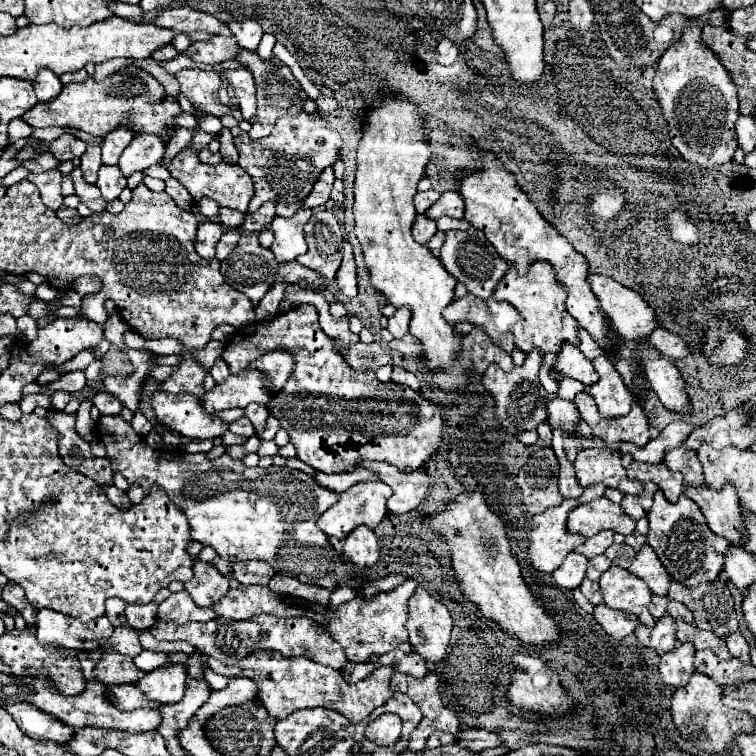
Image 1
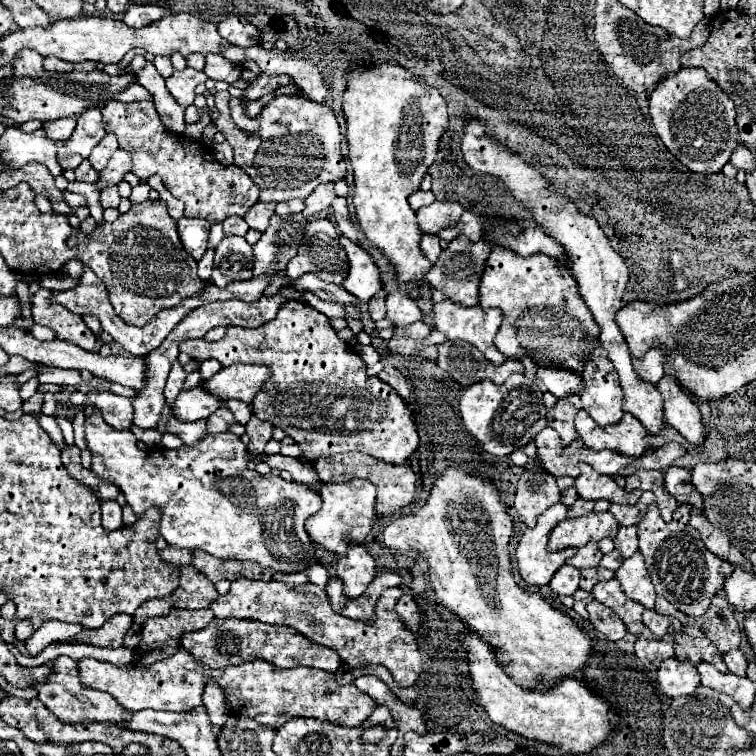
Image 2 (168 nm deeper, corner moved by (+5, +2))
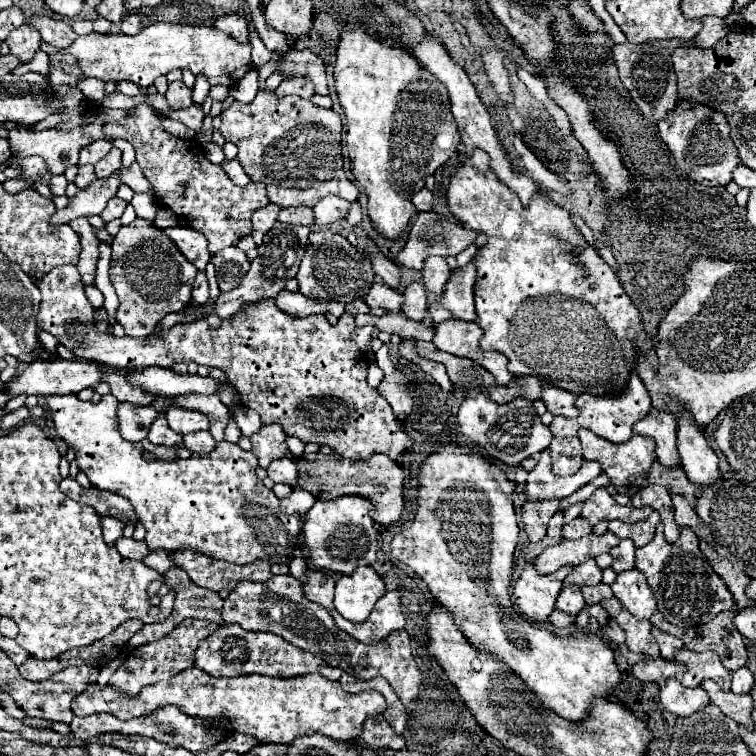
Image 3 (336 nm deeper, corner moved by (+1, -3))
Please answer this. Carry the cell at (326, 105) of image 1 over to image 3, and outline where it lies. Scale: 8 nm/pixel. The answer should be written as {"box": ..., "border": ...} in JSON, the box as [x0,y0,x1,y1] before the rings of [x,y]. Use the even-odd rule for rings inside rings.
{"box":[278,50,328,94],"border":[[[290,50],[288,54],[282,56],[278,68],[280,68],[278,72],[282,72],[286,78],[292,78],[292,76],[310,78],[316,86],[316,94],[328,94],[326,70],[318,54],[310,50]]]}

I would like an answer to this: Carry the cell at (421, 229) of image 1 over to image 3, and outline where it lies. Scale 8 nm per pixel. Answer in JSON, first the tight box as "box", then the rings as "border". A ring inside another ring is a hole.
{"box":[422,256,450,296],"border":[[[432,256],[432,258],[426,260],[424,270],[422,270],[422,278],[424,278],[424,284],[426,284],[428,292],[432,292],[436,296],[444,294],[448,276],[450,276],[450,268],[448,268],[448,264],[446,264],[444,258]]]}

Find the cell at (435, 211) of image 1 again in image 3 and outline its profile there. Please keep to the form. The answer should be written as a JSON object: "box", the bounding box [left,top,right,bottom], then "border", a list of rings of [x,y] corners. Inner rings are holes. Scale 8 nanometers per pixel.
{"box":[394,212,476,270],"border":[[[420,212],[412,224],[412,230],[410,230],[410,236],[402,248],[402,252],[396,254],[394,258],[394,264],[398,266],[406,266],[410,270],[422,270],[424,268],[424,260],[428,256],[440,256],[440,258],[446,258],[446,256],[458,256],[462,250],[466,250],[474,240],[476,240],[476,232],[472,230],[466,230],[462,228],[460,224],[454,224],[454,222],[448,222],[444,216],[440,214],[434,214],[434,212]]]}

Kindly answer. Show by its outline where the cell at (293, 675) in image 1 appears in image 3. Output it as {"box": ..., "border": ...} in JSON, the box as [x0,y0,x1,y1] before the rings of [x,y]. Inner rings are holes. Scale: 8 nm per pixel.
{"box":[72,666,386,744],"border":[[[192,666],[169,682],[146,686],[136,698],[128,698],[110,686],[100,690],[92,684],[72,700],[72,712],[76,716],[108,712],[120,720],[130,720],[140,718],[166,704],[174,704],[190,716],[218,718],[228,732],[252,734],[264,744],[292,744],[296,736],[306,734],[324,734],[334,740],[352,740],[360,736],[366,718],[382,714],[386,710],[386,700],[378,692],[366,690],[348,694],[340,688],[340,682],[332,682],[322,674],[304,674],[296,678],[268,678],[258,674],[238,678],[212,678],[206,672],[200,672],[200,668]]]}

